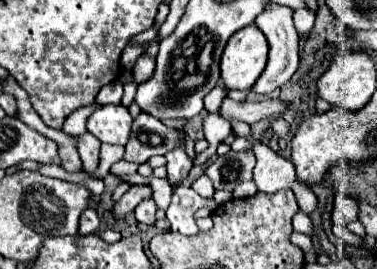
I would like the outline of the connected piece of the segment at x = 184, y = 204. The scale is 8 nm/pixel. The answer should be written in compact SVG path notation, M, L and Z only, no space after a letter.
M180 185L180 187L174 189L172 203L170 203L170 207L166 209L166 217L168 217L168 221L172 223L172 231L182 233L182 235L196 235L196 233L200 233L200 231L198 231L198 227L196 227L194 213L196 213L200 207L214 209L214 205L216 205L214 199L200 197L192 187Z

